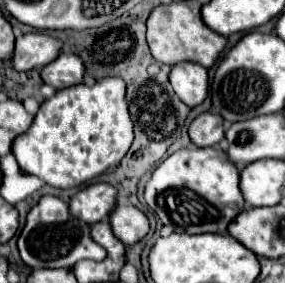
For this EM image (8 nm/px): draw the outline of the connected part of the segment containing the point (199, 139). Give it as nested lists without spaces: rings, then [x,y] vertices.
[[[201,113],[189,125],[189,137],[197,147],[213,147],[225,137],[223,117],[215,113]]]

